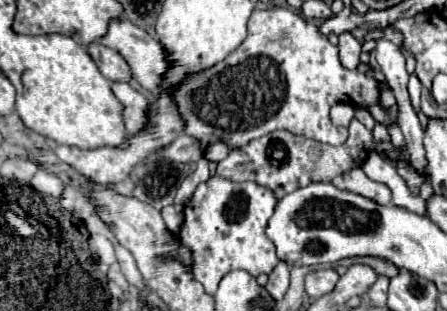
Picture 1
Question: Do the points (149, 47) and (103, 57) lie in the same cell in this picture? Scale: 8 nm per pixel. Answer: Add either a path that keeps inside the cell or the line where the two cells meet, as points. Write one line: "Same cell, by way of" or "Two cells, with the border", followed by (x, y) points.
Two cells, with the border (99, 42), (110, 49), (114, 49), (114, 51), (117, 51), (124, 57), (132, 70), (133, 81)

